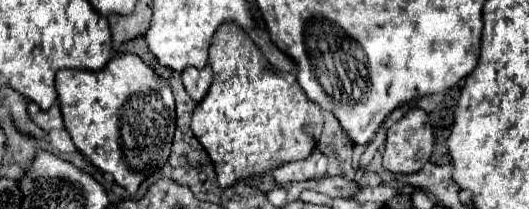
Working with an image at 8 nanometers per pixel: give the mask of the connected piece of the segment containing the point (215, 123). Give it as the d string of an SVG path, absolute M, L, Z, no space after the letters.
M228 21L216 29L210 43L210 65L214 71L214 79L204 101L200 101L200 105L194 109L192 133L208 151L220 187L228 187L238 179L262 175L266 171L272 171L272 167L280 163L306 159L314 151L324 127L322 109L306 97L306 93L298 85L296 75L274 71L258 45L242 27Z

